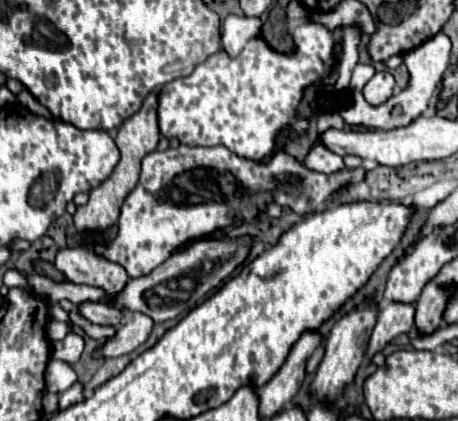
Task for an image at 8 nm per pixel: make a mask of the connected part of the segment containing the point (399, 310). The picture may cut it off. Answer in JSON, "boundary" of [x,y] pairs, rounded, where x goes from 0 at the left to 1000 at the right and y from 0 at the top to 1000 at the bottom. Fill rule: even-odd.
{"boundary":[[[838,720],[803,815],[799,857],[812,857],[812,848],[825,834],[834,834],[865,796],[891,791],[900,777],[904,777],[904,724]]]}

